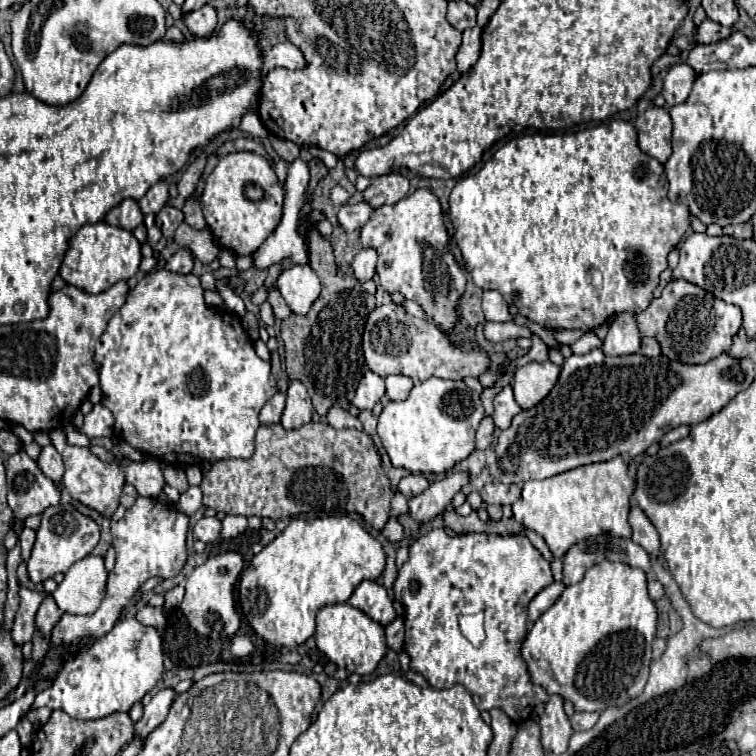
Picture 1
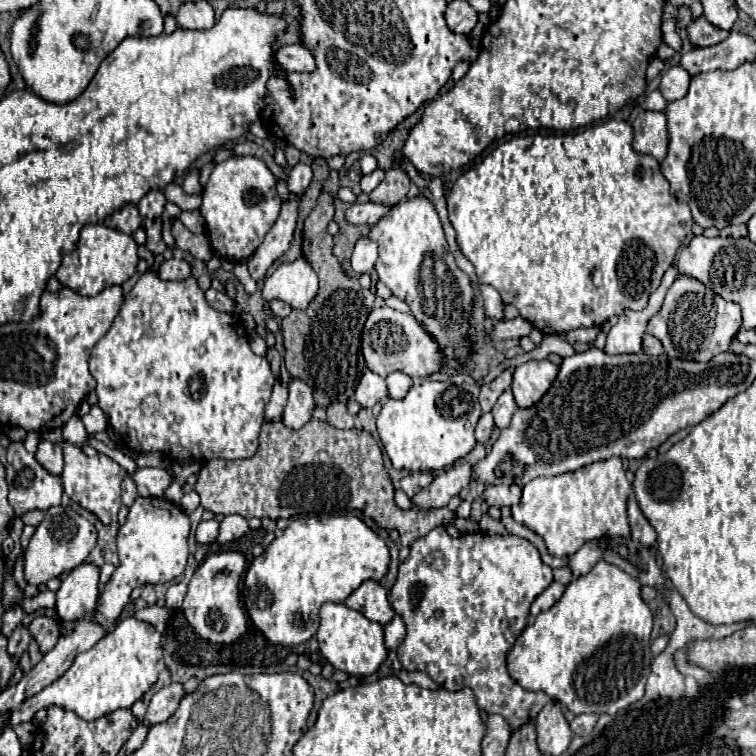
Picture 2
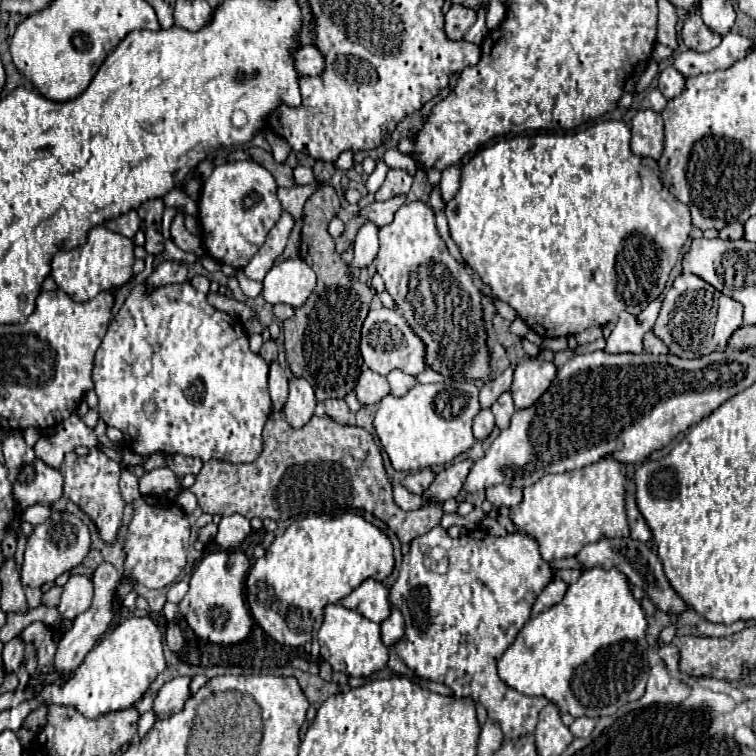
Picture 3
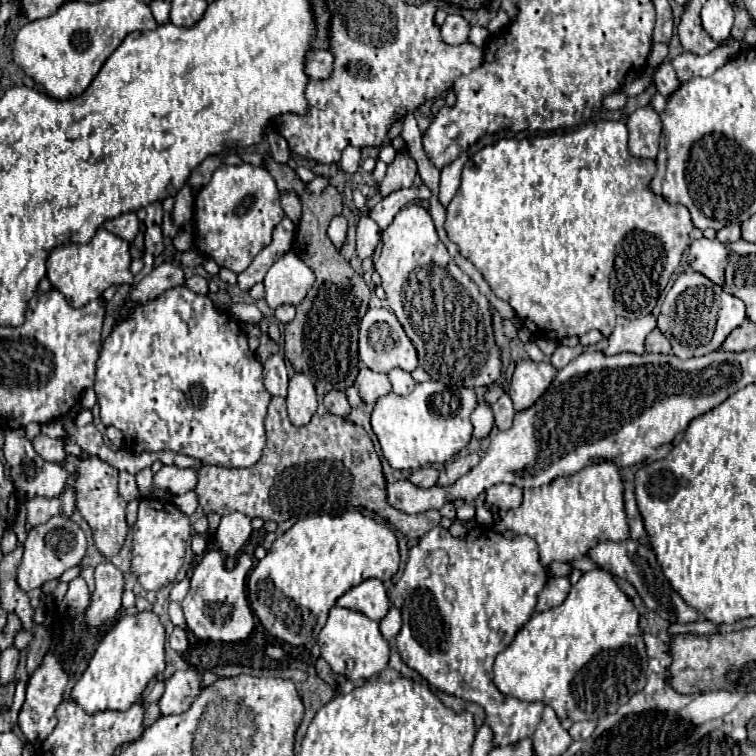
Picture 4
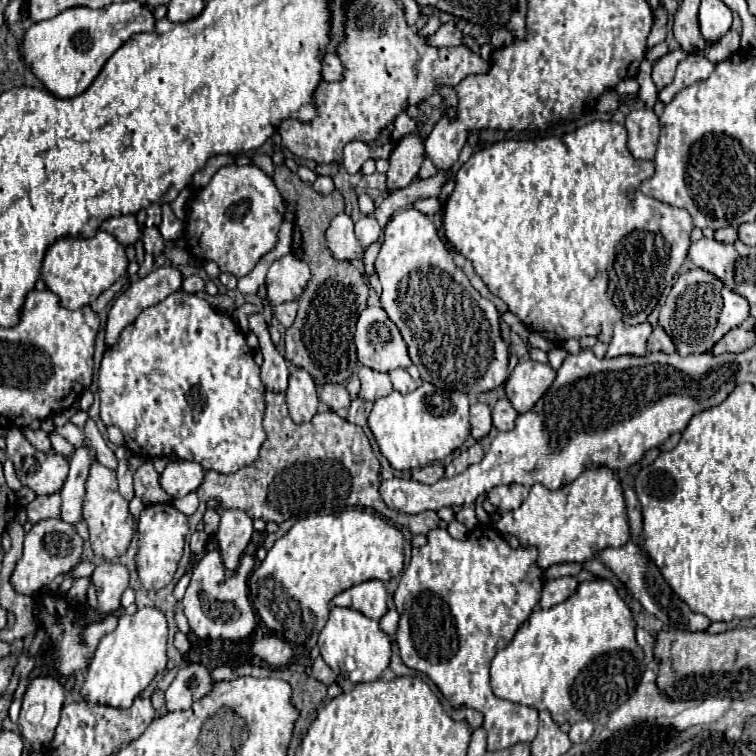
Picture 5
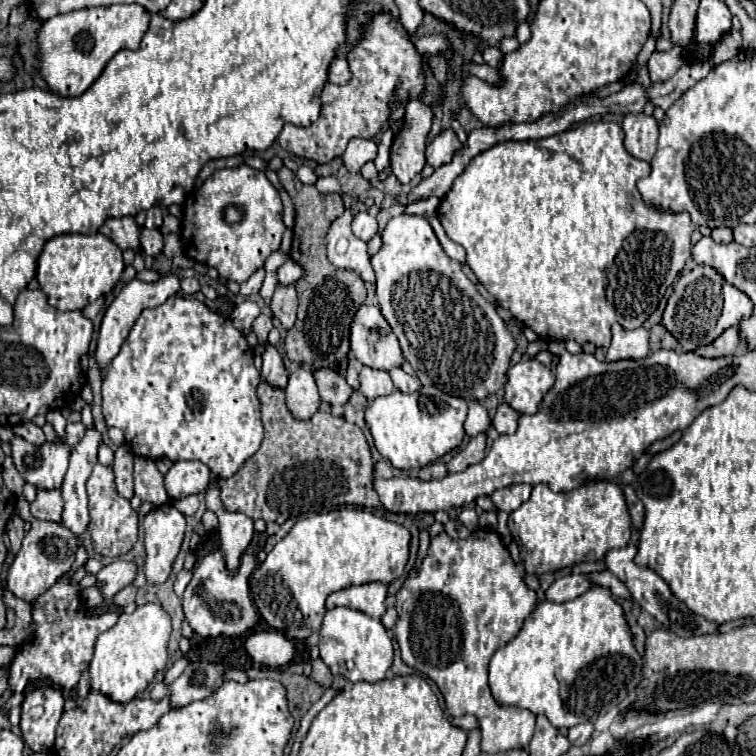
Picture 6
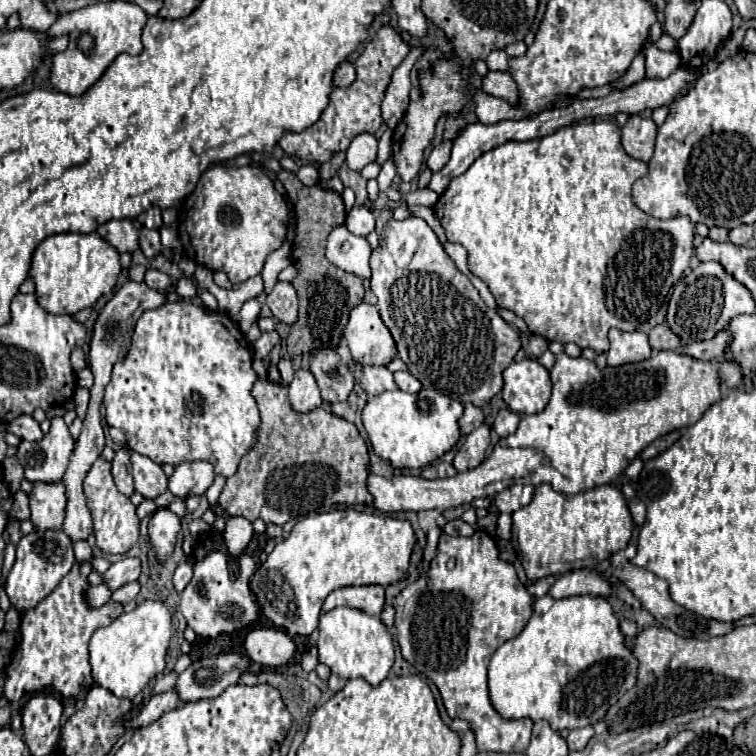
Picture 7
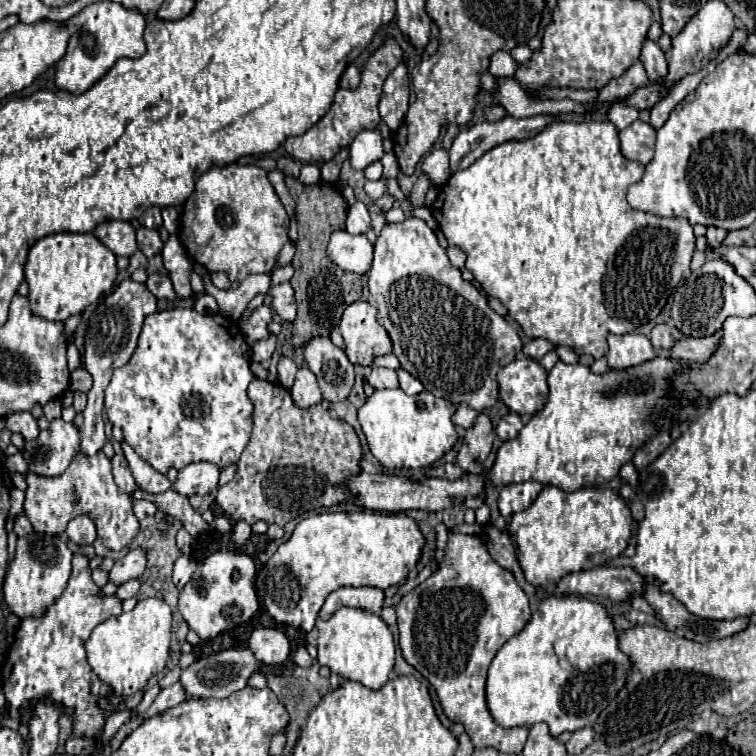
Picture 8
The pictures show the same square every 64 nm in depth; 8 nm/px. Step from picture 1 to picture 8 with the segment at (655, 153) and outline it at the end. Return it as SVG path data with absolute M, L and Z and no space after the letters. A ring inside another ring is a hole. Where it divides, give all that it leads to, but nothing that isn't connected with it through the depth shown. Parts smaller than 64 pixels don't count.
M642 120L632 122L624 130L620 130L620 148L628 160L648 164L654 156L654 140L656 130Z

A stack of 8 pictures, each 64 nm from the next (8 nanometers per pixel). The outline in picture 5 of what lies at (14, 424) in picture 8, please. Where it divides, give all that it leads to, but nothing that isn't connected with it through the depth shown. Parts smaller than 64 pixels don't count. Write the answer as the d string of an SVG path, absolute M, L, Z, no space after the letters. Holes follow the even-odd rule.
M26 428L26 430L24 430L24 434L26 434L26 438L30 440L30 444L34 444L34 448L38 448L40 452L50 452L50 450L52 450L52 444L50 444L50 440L48 440L48 434L46 434L46 432Z

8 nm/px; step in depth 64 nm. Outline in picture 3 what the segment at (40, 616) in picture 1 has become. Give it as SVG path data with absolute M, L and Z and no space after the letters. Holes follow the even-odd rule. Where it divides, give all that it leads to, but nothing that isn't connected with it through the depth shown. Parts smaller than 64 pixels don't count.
M32 622L20 636L26 636L26 642L34 642L38 650L38 668L42 668L42 664L46 664L50 656L54 656L56 652L54 632L44 622Z

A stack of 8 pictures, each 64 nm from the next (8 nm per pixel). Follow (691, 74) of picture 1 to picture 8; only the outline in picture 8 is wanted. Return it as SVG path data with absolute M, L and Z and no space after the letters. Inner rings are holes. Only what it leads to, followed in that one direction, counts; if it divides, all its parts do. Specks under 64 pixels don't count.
M646 40L642 46L642 54L640 60L648 72L648 80L662 80L668 74L668 62L666 62L666 54L658 48L656 42Z

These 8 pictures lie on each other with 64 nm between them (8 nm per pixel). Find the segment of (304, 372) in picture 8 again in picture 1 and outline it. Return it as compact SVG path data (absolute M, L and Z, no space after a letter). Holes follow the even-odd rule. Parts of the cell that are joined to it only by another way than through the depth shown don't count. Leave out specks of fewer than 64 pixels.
M290 382L288 392L286 392L286 406L284 406L280 424L286 430L300 428L300 426L310 422L312 412L314 412L314 408L312 408L310 396L306 392L306 386L302 382Z

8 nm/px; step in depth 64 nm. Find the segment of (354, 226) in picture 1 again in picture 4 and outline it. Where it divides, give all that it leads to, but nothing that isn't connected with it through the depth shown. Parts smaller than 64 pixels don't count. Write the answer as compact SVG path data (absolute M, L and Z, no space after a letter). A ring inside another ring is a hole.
M422 186L422 188L404 188L404 190L398 190L398 192L392 192L390 196L382 198L382 200L370 210L370 218L372 218L374 222L378 222L378 226L384 230L384 228L392 222L392 218L396 216L396 212L398 212L400 208L404 208L406 204L414 202L416 198L428 200L428 198L430 198L430 190L428 190L426 186Z

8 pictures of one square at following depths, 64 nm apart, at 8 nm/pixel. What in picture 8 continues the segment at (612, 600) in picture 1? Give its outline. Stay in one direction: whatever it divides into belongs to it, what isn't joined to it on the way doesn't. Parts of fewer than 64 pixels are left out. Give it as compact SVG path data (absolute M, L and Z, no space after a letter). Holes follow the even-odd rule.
M548 596L532 612L530 622L522 632L510 638L494 656L488 668L486 702L498 724L504 728L532 726L546 722L552 736L562 732L574 732L578 728L592 726L600 712L618 696L630 674L630 658L618 648L618 634L608 610L580 596L556 598Z

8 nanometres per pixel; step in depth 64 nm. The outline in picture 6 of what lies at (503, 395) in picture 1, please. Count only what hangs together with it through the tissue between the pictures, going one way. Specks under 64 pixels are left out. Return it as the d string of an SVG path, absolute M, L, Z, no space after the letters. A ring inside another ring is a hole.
M502 402L498 408L496 408L496 414L492 418L492 426L500 432L500 434L514 434L516 432L516 426L518 426L518 412L512 410L506 402Z

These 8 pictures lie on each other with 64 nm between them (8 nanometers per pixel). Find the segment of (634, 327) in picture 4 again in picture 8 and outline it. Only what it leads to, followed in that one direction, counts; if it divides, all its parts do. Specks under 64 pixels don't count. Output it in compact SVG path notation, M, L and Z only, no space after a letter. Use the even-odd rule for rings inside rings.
M636 332L622 334L622 336L608 334L608 344L610 344L610 350L606 358L612 370L638 366L656 356L650 340L644 334L636 334Z

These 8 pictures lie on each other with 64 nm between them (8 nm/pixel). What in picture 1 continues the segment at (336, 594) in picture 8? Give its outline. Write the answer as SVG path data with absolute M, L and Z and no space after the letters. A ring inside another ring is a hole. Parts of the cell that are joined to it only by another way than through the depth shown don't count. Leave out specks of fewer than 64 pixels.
M364 580L354 590L354 594L350 596L348 602L352 606L356 606L358 610L362 610L364 614L368 614L374 622L378 622L382 626L388 626L396 618L392 600L388 598L386 588L382 584L378 584L378 582Z

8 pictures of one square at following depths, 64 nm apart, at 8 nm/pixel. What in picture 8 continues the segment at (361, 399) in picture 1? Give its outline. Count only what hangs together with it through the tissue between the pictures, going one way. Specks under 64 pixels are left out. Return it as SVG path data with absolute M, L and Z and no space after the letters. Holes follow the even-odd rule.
M372 368L366 382L374 388L374 390L382 390L382 388L398 388L398 376L394 370L388 368Z

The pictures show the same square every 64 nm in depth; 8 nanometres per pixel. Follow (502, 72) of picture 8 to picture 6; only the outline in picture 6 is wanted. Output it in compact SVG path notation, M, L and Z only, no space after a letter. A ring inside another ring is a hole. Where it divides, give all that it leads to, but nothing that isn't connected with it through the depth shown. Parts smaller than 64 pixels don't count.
M486 46L484 52L482 52L482 58L486 64L490 64L492 68L500 68L500 62L502 62L502 52L494 46Z

